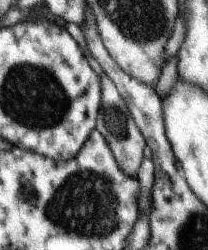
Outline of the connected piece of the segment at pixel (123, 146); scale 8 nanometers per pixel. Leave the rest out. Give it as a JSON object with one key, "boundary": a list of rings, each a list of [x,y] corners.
{"boundary":[[[104,73],[100,76],[100,113],[97,115],[95,129],[105,139],[121,173],[127,173],[131,179],[137,178],[138,171],[144,159],[144,149],[146,146],[145,139],[141,131],[137,129],[133,117],[129,114],[129,109],[119,94],[113,81]]]}

